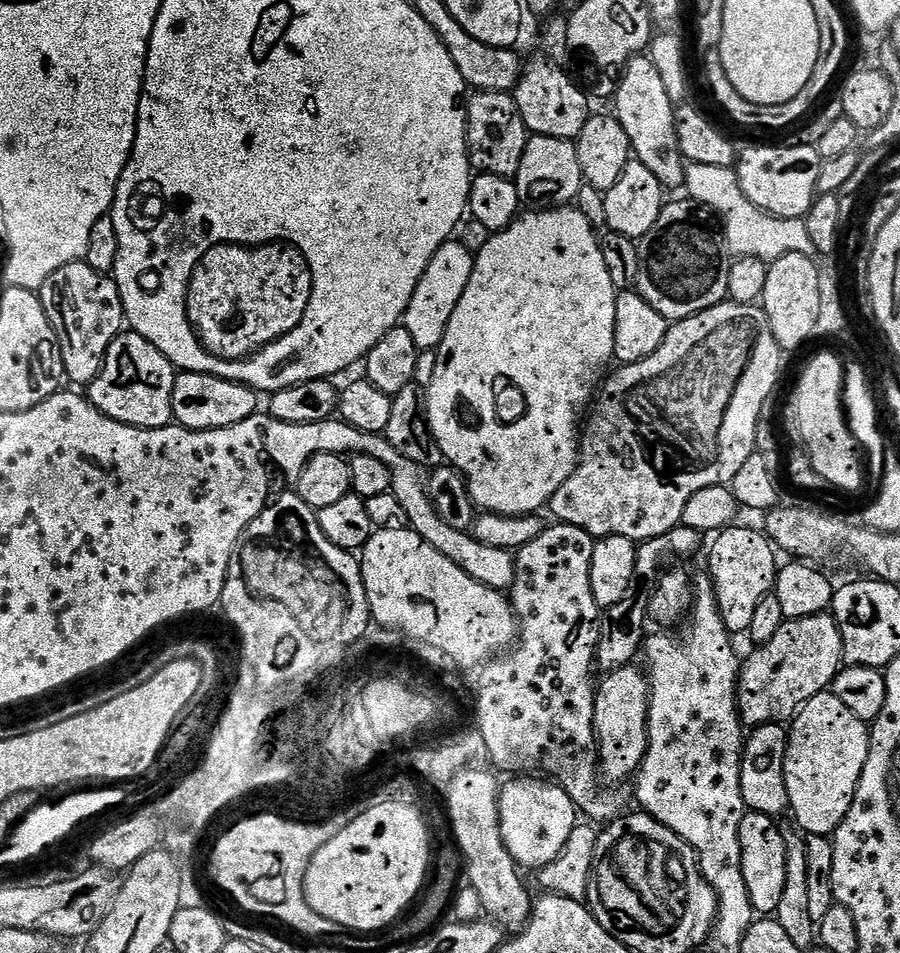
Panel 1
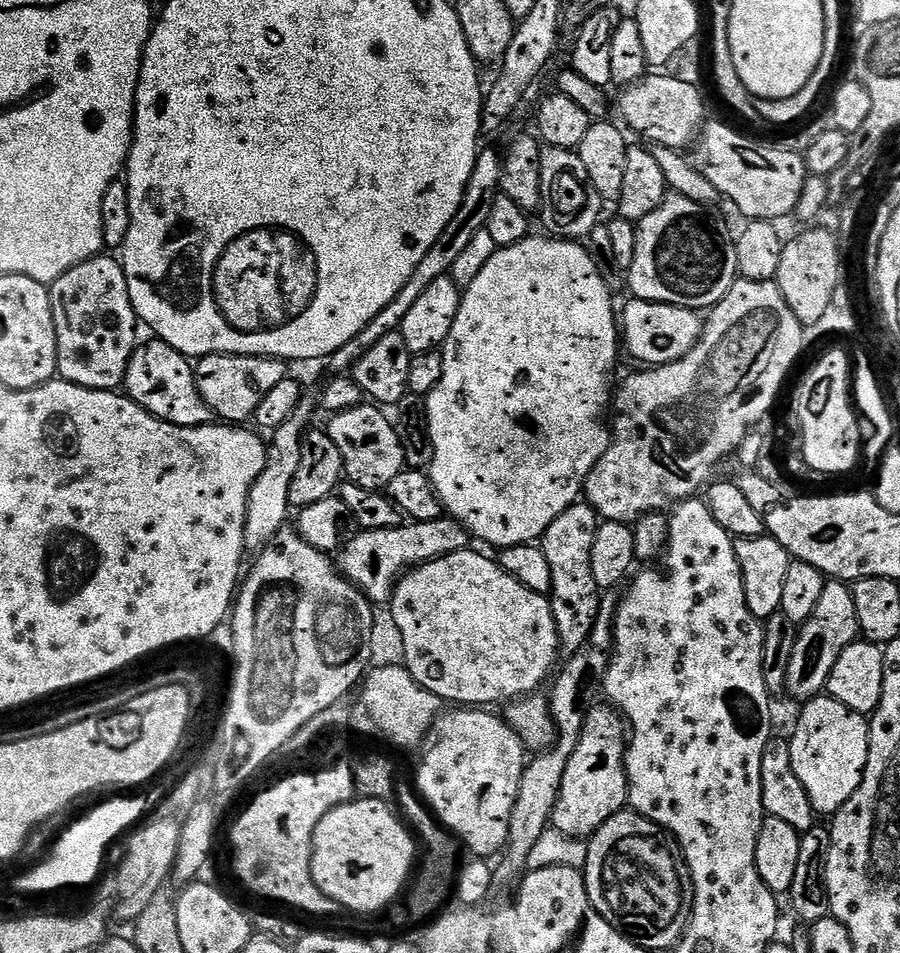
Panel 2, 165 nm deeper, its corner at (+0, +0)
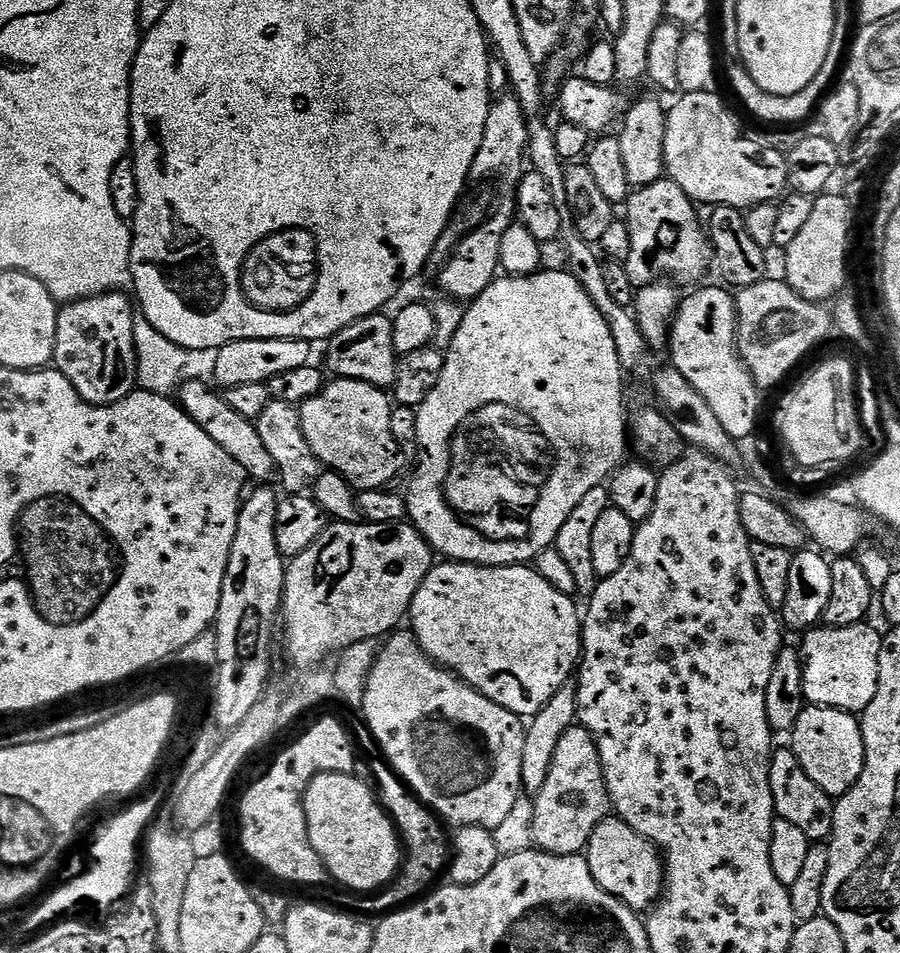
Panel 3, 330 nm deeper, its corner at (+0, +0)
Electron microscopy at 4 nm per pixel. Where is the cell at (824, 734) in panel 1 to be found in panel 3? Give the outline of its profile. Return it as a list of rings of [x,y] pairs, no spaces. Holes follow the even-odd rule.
[[[805,707],[790,733],[792,753],[802,762],[802,770],[833,798],[845,796],[858,782],[864,769],[864,735],[853,713],[837,708]]]

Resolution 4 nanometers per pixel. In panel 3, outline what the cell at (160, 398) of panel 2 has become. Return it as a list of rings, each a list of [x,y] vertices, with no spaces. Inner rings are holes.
[[[191,378],[183,381],[178,392],[178,400],[184,411],[194,422],[198,422],[198,426],[206,430],[206,434],[210,434],[210,438],[214,438],[214,442],[218,442],[218,446],[222,446],[222,450],[226,450],[226,454],[233,456],[243,466],[245,473],[251,479],[253,476],[256,482],[271,481],[277,475],[276,463],[274,458],[270,458],[270,450],[266,450],[255,423],[242,418],[242,414],[238,414],[234,406],[227,404],[223,395],[211,383],[209,384]]]

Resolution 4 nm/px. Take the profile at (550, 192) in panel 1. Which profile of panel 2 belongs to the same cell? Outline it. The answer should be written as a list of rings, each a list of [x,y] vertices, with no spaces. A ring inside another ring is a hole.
[[[545,147],[540,153],[542,162],[542,202],[538,219],[544,223],[543,231],[553,238],[583,241],[601,223],[600,211],[606,208],[605,201],[596,198],[592,183],[586,175],[579,151],[571,148]]]

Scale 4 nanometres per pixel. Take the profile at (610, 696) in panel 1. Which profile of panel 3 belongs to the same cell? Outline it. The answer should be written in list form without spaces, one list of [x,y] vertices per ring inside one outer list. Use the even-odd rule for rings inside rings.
[[[573,726],[562,734],[562,742],[558,742],[558,750],[554,750],[554,762],[548,771],[546,786],[534,798],[532,809],[532,838],[535,847],[541,852],[554,856],[575,856],[583,853],[588,847],[590,834],[603,821],[609,819],[610,801],[608,787],[602,774],[602,762],[598,754],[598,746],[594,738],[583,726]]]

